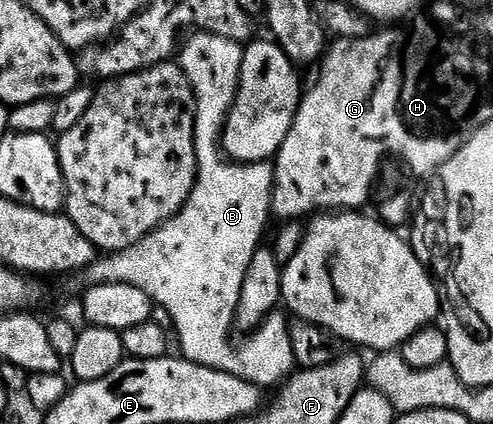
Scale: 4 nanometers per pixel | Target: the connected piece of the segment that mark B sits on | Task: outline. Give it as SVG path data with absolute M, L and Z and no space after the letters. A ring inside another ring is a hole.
M193 33L184 43L180 48L182 51L179 65L191 85L194 97L197 98L193 134L197 154L197 183L179 214L171 217L162 227L157 227L147 237L143 237L143 241L133 247L102 254L93 264L91 274L98 284L126 283L137 286L149 295L156 306L167 309L167 313L171 313L176 342L177 339L181 342L180 354L192 363L226 371L235 377L251 381L262 389L273 386L276 388L284 384L295 371L289 336L290 320L284 319L281 313L274 313L266 317L256 331L242 338L245 340L238 347L233 347L229 340L229 330L232 332L235 327L243 277L247 277L247 265L251 265L251 257L255 257L255 253L262 246L261 238L265 235L265 226L271 220L273 210L273 163L234 163L223 154L221 146L221 135L225 131L225 122L237 96L241 67L247 61L247 55L241 52L244 51L242 44L227 41L218 35Z

